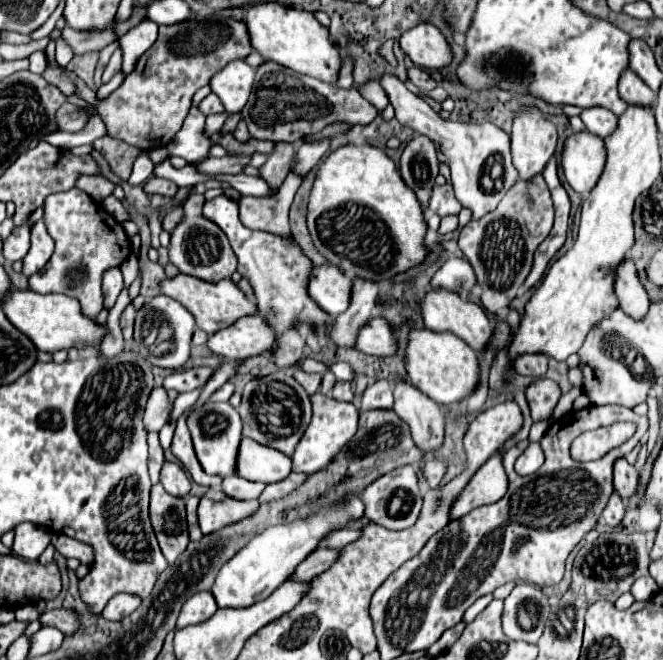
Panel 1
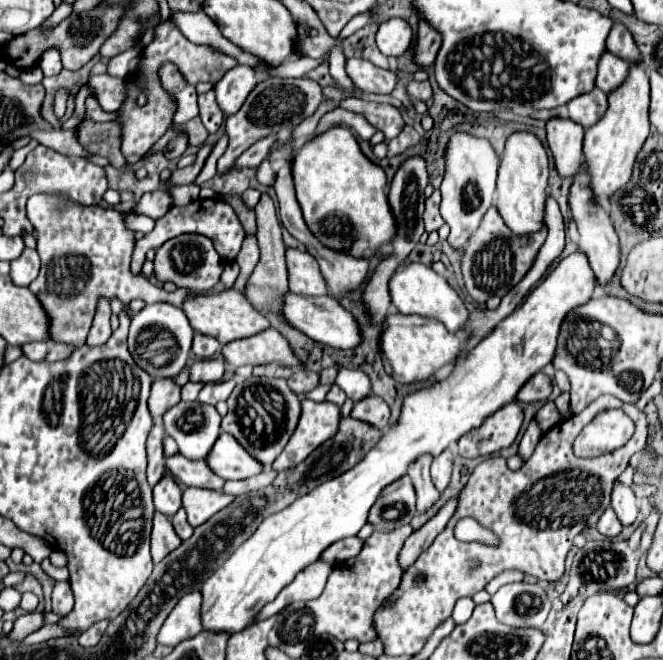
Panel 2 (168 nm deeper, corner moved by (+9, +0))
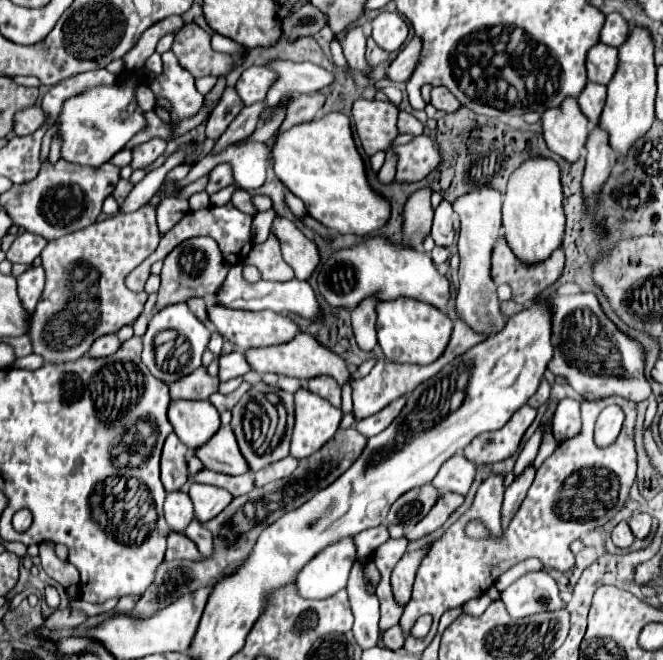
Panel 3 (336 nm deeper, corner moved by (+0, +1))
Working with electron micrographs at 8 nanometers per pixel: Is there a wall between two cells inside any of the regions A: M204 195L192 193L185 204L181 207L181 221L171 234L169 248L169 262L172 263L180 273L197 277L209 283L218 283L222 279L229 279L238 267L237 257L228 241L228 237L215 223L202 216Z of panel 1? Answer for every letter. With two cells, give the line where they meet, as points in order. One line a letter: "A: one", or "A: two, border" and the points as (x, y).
A: one

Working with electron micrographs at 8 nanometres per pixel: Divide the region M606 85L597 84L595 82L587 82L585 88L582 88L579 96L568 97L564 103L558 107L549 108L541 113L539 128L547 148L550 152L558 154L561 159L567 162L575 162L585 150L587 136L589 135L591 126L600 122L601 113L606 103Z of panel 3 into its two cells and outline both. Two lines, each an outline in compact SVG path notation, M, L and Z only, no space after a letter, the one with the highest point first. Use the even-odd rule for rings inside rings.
M587 82L585 88L582 88L579 96L576 97L581 112L589 119L590 126L600 122L601 113L603 113L606 103L606 92L606 85Z
M568 97L558 107L541 113L540 129L547 148L567 162L575 162L585 150L591 126L581 112L576 97Z

